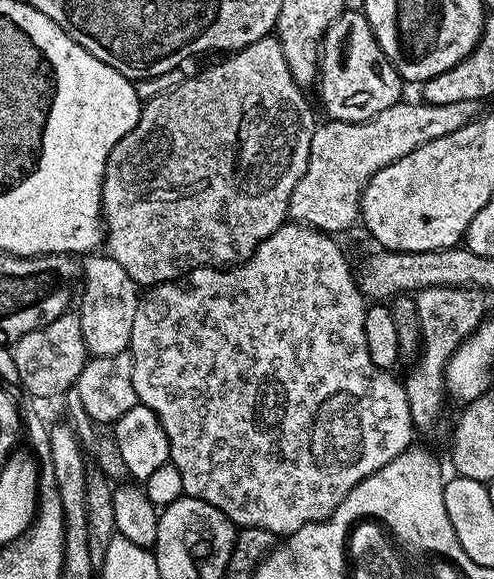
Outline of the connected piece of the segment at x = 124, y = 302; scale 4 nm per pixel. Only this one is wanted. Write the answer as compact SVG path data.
M97 252L84 255L81 267L83 294L77 315L83 331L84 343L87 344L92 357L117 355L129 347L131 329L141 299L140 287L124 271L123 266L108 254Z

